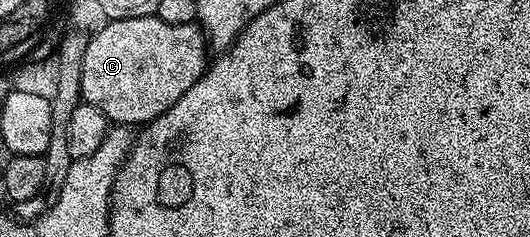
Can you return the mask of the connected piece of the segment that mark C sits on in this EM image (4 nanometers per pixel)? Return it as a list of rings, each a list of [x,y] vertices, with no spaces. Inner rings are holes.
[[[158,17],[114,18],[103,23],[105,26],[89,37],[86,56],[82,56],[81,99],[98,108],[108,117],[109,123],[129,128],[140,128],[153,122],[166,112],[194,84],[210,65],[208,39],[196,22],[190,24],[166,24]]]

